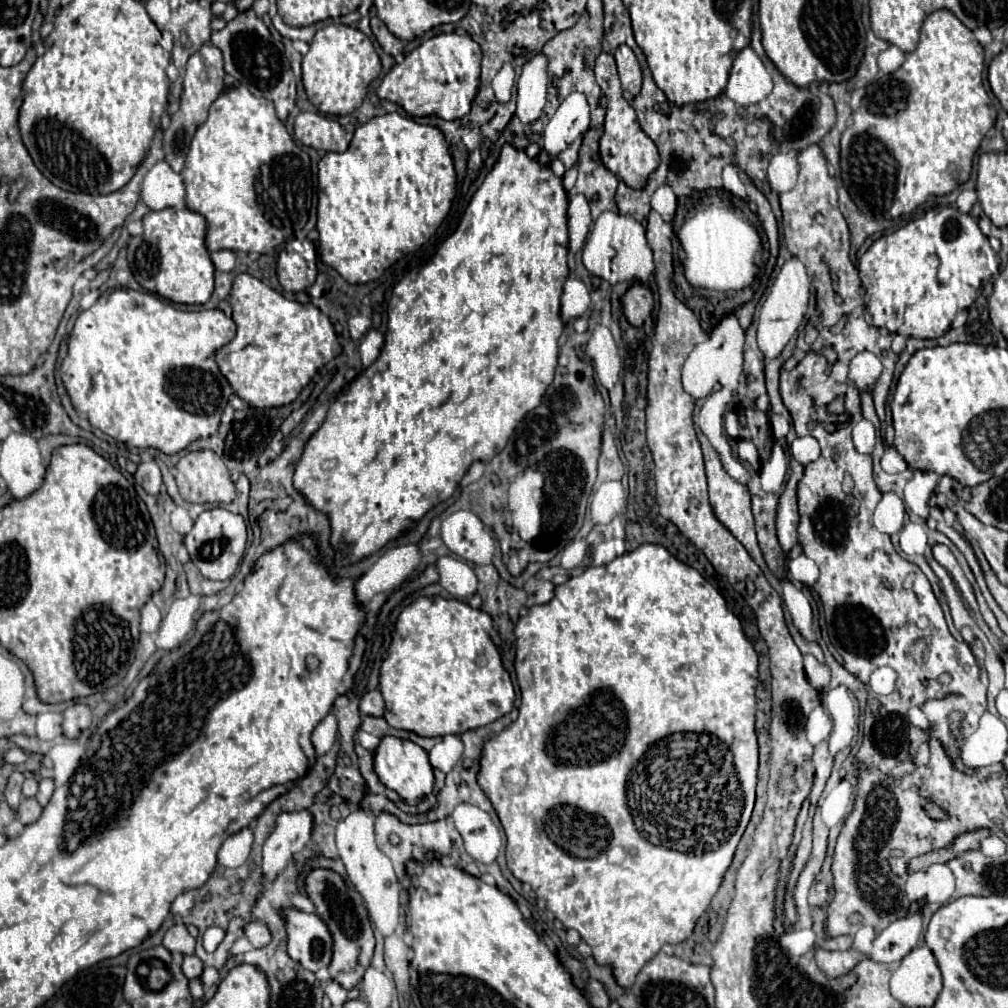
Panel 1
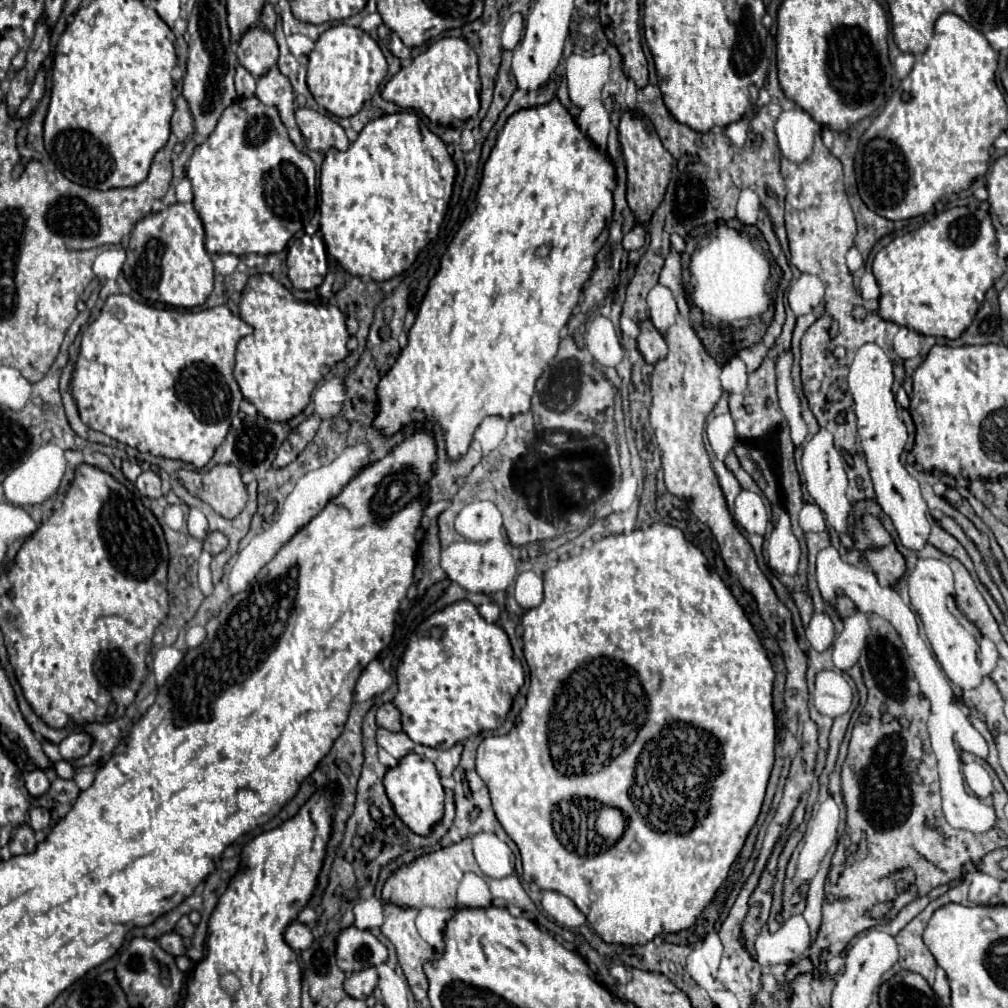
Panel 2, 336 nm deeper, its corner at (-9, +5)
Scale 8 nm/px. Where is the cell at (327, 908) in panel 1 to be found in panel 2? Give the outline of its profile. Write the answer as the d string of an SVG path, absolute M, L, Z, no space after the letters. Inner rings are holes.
M369 966L365 970L359 970L359 972L353 972L347 980L345 980L345 992L349 996L355 996L359 1000L365 1000L373 988L377 986L377 968L375 966Z

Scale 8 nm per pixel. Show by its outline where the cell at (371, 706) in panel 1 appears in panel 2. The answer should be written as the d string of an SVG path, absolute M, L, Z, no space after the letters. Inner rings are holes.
M385 702L377 708L377 724L391 732L401 730L401 712L395 708L393 702Z

